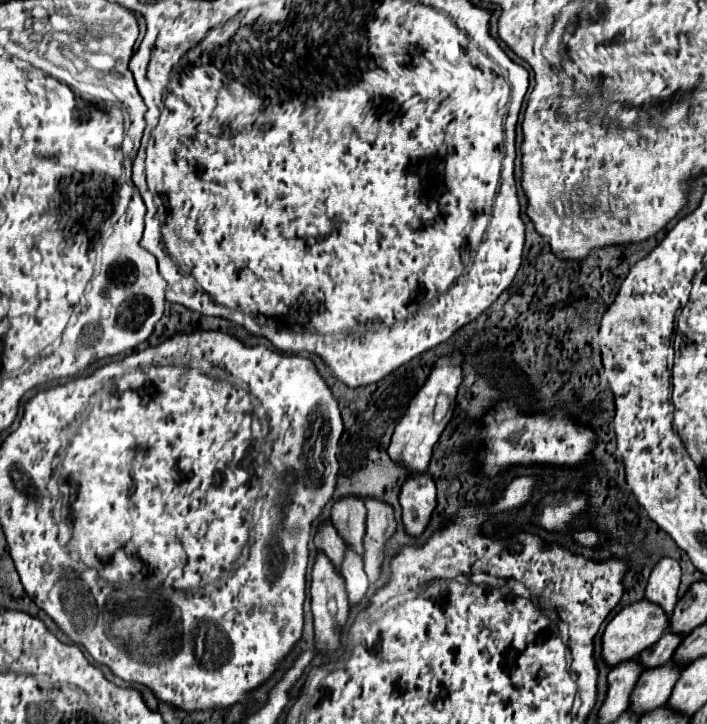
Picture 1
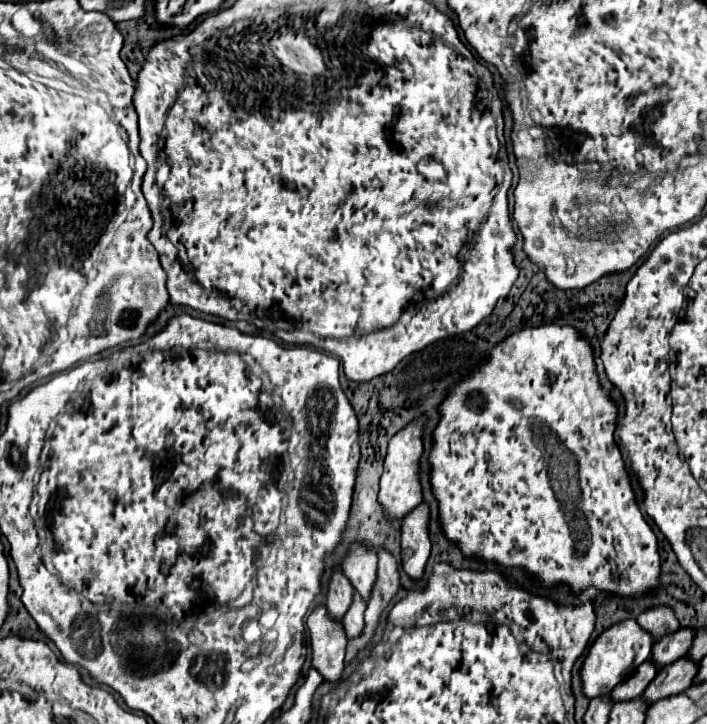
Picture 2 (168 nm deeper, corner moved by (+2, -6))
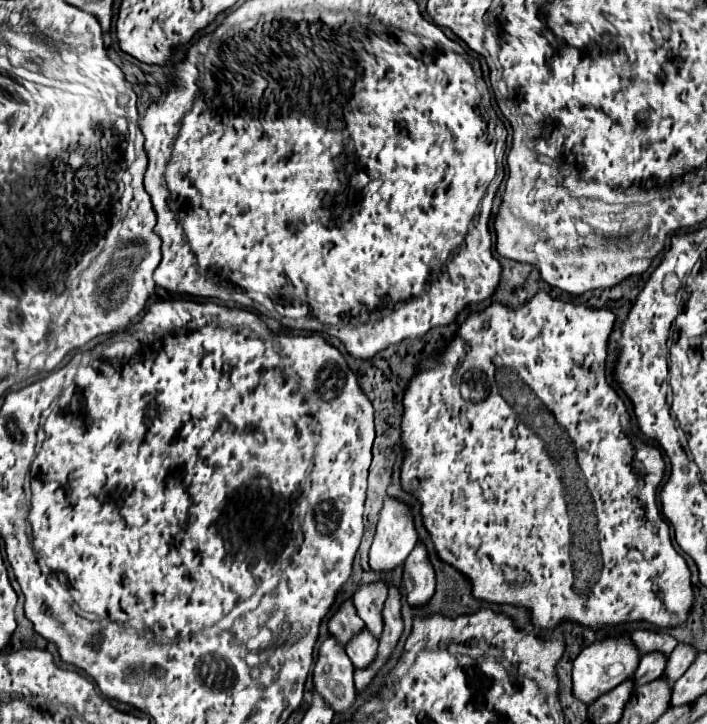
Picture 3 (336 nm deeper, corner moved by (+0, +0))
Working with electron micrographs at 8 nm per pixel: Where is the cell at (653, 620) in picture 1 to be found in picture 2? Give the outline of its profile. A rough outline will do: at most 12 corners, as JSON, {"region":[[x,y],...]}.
{"region":[[626,619],[582,667],[586,697],[610,693],[650,657],[654,637]]}

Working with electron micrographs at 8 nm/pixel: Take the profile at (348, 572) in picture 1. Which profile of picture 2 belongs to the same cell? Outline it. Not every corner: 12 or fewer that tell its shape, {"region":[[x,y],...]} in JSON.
{"region":[[354,591],[354,603],[342,617],[348,637],[360,635],[364,627],[366,601]]}

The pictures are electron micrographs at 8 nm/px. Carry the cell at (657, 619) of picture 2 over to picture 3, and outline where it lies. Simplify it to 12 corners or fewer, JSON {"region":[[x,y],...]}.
{"region":[[636,629],[632,643],[644,653],[666,657],[678,641],[666,633]]}

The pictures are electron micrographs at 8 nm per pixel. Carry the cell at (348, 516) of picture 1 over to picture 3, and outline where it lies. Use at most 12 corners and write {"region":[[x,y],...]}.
{"region":[[364,585],[354,595],[360,619],[376,639],[384,627],[388,587]]}

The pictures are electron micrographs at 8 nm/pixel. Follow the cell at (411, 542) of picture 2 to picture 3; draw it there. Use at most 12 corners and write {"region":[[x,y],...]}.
{"region":[[422,543],[404,563],[402,577],[410,607],[434,595],[434,569]]}

